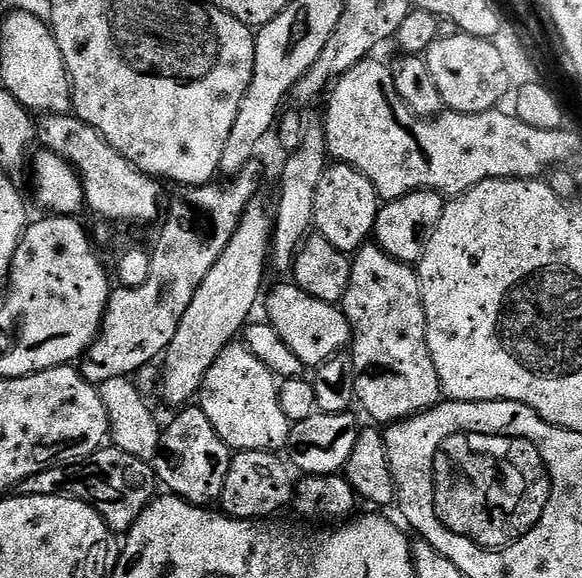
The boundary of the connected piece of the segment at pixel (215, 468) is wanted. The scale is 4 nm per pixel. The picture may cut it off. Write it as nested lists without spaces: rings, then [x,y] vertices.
[[[185,406],[161,433],[161,445],[152,460],[157,479],[165,484],[170,493],[189,504],[209,506],[220,501],[223,482],[227,482],[227,470],[231,459],[231,449],[215,434],[207,414],[199,406]]]

